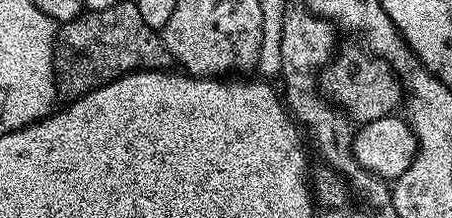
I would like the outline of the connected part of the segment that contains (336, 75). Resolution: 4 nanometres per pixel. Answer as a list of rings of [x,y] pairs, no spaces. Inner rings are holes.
[[[341,45],[332,61],[320,71],[318,85],[324,97],[329,102],[336,103],[341,110],[354,116],[357,123],[363,124],[370,120],[382,120],[383,118],[393,117],[399,111],[396,109],[399,106],[401,109],[402,106],[402,83],[389,62],[385,62],[384,59],[376,57],[375,54],[365,49],[363,45],[360,46]]]

